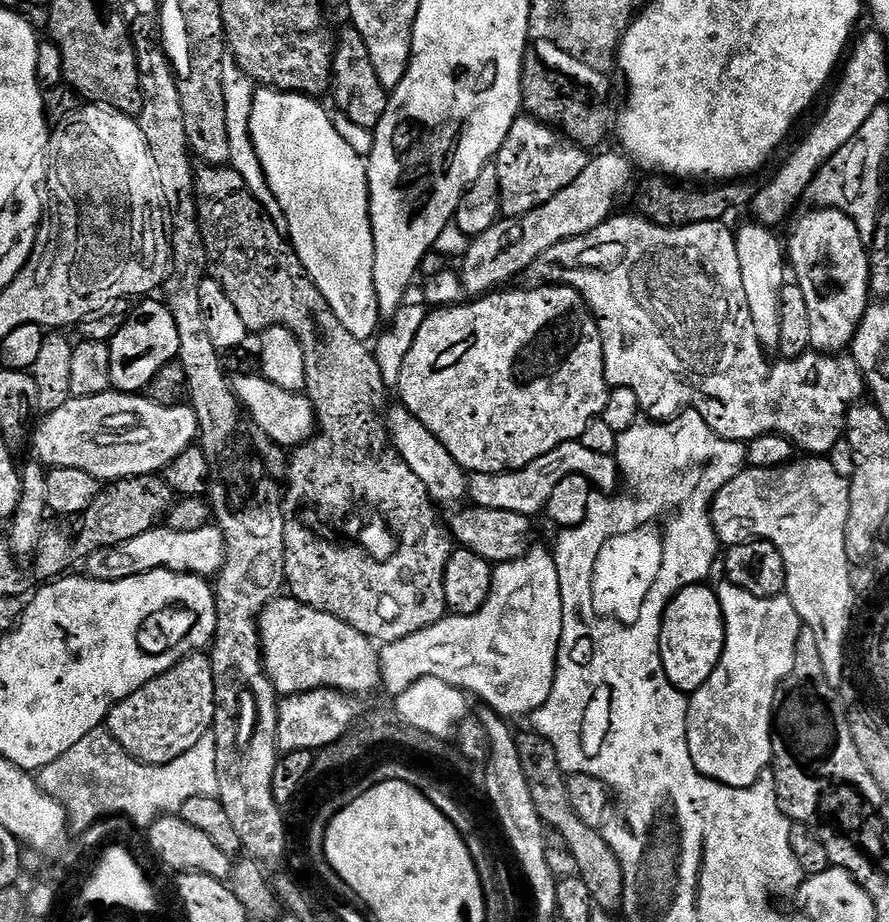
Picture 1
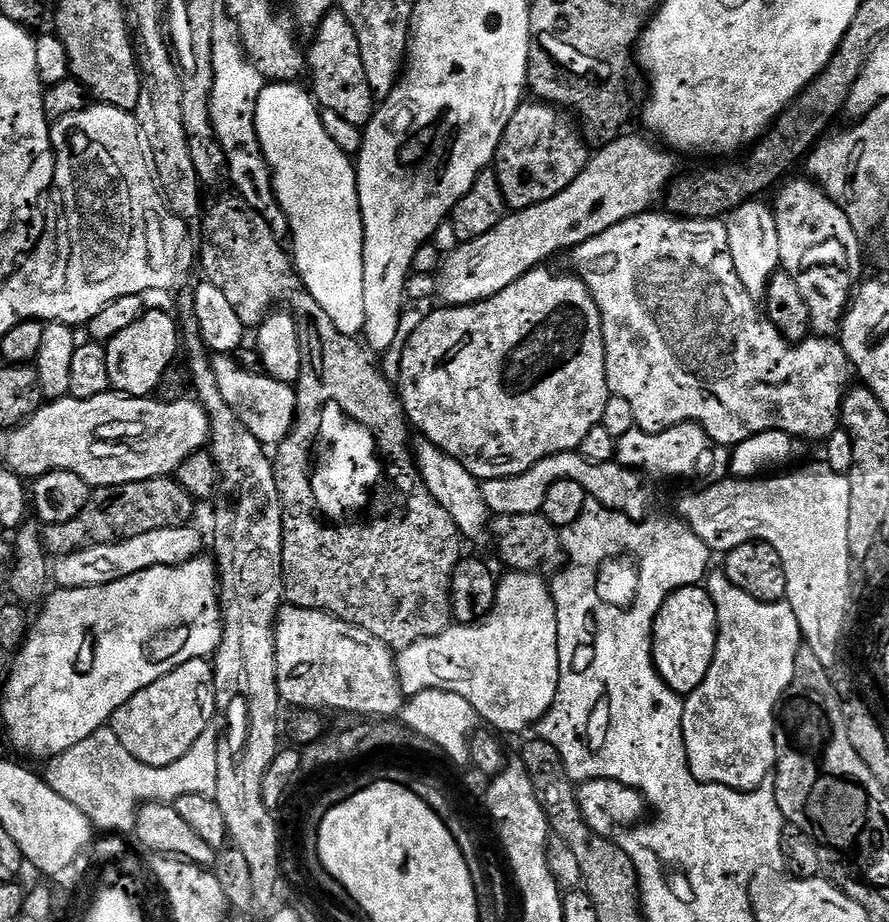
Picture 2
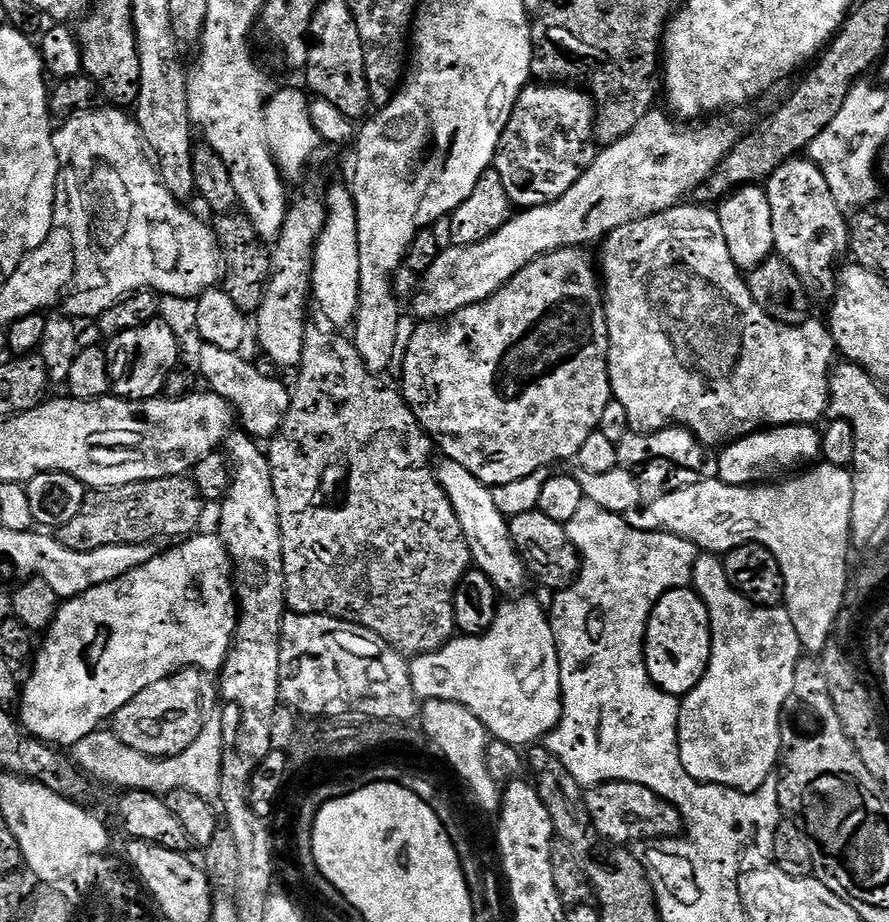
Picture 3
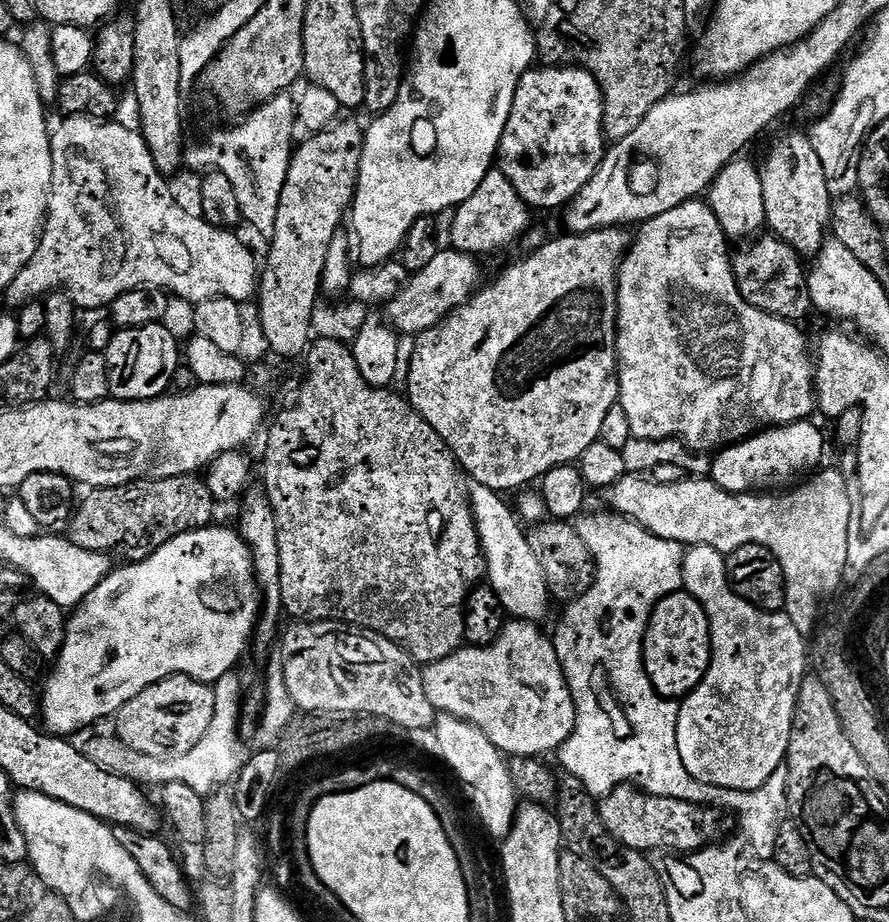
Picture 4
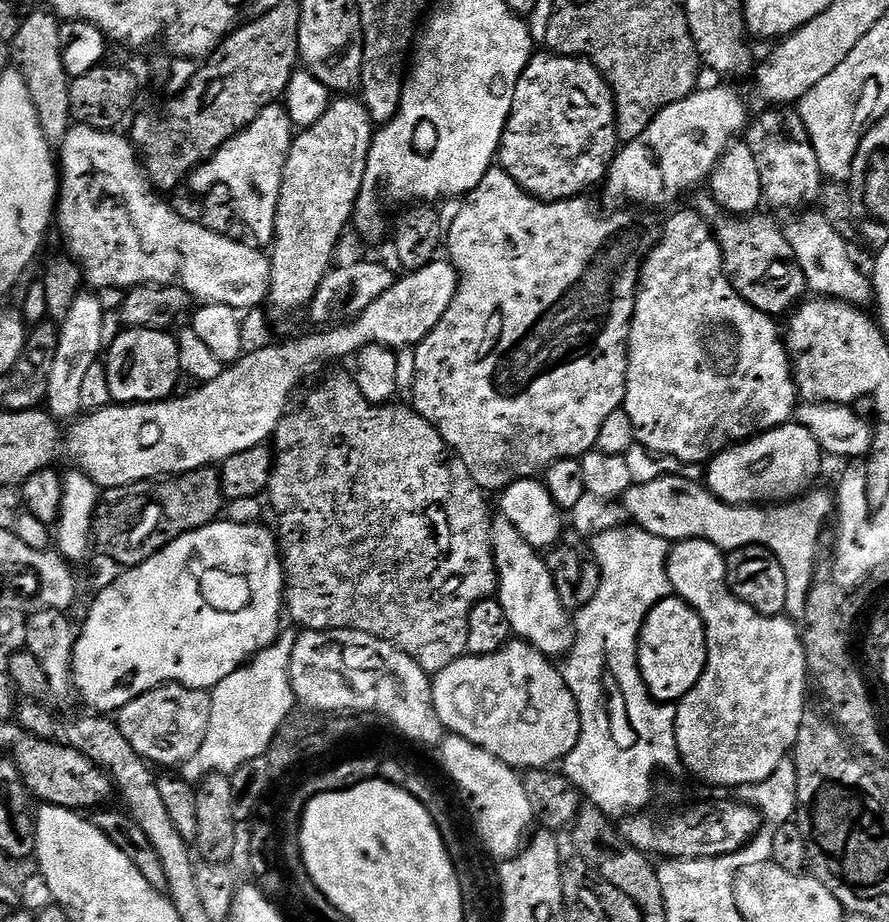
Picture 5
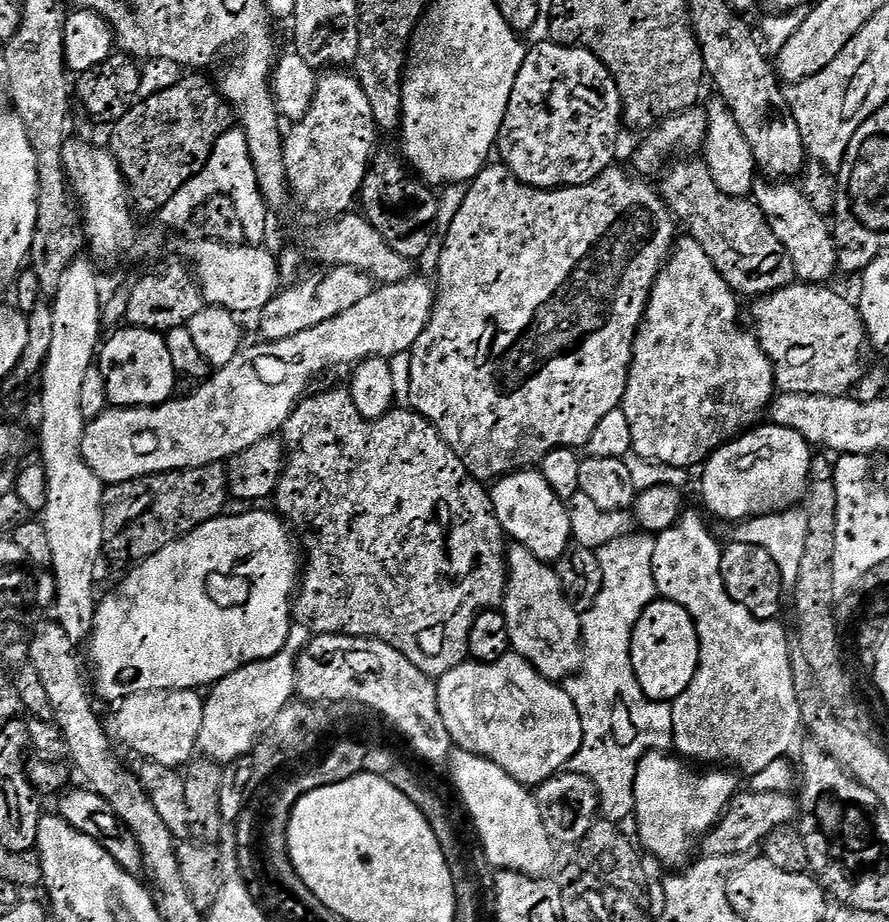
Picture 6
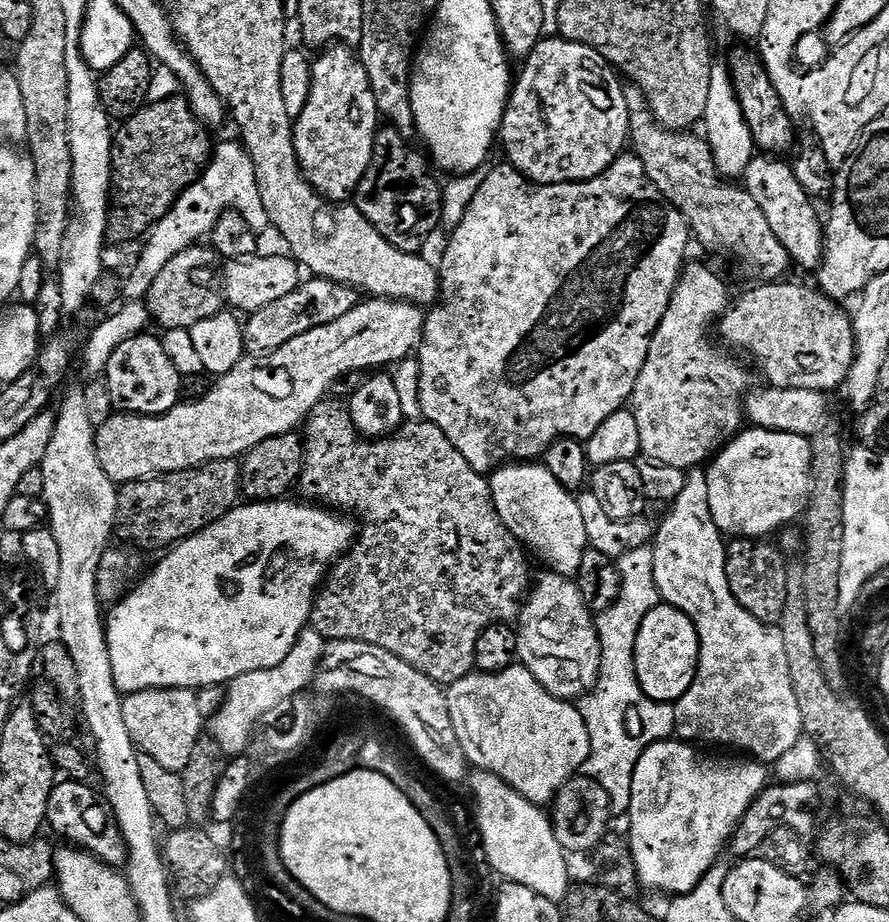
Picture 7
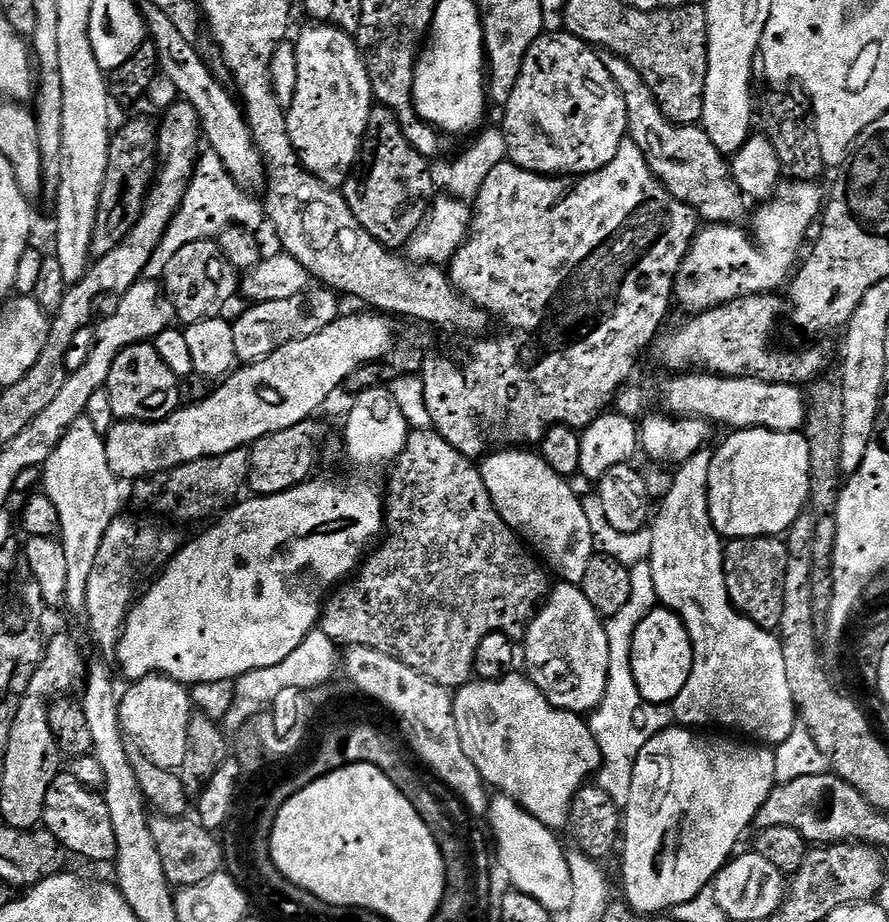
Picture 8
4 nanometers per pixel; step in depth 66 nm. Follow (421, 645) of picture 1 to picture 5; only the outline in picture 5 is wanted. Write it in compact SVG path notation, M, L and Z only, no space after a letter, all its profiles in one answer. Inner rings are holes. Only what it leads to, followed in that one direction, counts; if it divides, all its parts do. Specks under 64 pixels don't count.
M519 638L505 644L494 654L465 654L458 660L452 660L446 670L431 677L434 710L438 710L438 718L451 735L474 742L474 746L494 754L494 758L509 764L511 768L551 769L580 744L580 707L566 686L563 671L552 664L555 663L549 657Z

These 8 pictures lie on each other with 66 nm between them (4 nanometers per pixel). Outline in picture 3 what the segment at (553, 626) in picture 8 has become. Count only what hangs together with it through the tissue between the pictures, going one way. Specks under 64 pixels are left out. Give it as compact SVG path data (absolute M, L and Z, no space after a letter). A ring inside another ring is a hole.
M445 459L443 463L441 468L439 465L435 469L436 479L446 490L454 506L454 512L458 514L458 520L462 522L462 530L475 553L475 567L488 575L490 582L494 582L497 592L519 593L521 591L519 588L528 580L529 565L520 549L516 547L516 543L512 541L509 517L504 516L502 510L498 510L492 488L483 484L478 478L474 478L474 474L466 470L466 466L458 466L458 462L449 459Z

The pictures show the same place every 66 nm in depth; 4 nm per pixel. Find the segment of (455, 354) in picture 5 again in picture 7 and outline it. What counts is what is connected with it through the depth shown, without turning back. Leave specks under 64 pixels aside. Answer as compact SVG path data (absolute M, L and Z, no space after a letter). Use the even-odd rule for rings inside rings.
M622 154L602 174L577 184L533 184L517 168L513 168L507 162L501 162L492 173L489 171L485 175L482 186L478 187L478 192L475 194L473 201L470 202L469 208L465 210L465 216L462 218L461 224L453 230L447 239L449 240L448 245L444 248L444 257L438 260L438 271L440 273L438 303L427 313L424 331L420 334L420 343L418 345L418 359L421 370L420 398L423 419L430 421L434 426L438 426L438 430L442 430L442 434L446 434L446 438L450 438L454 450L458 450L458 454L462 454L462 458L466 458L466 462L470 462L470 466L475 472L481 474L492 474L509 462L539 461L546 449L554 441L561 438L587 442L594 434L594 430L598 430L598 426L602 426L602 422L606 422L606 418L610 418L610 414L621 411L631 401L632 391L638 382L638 374L642 374L642 366L646 362L646 354L650 350L652 336L658 330L658 326L666 314L672 292L676 289L676 285L680 283L680 274L686 267L684 255L688 252L688 242L692 240L688 222L682 218L681 212L660 193L658 186L654 186L654 182L650 182L649 176L645 172L645 167L642 166L641 160L634 154Z

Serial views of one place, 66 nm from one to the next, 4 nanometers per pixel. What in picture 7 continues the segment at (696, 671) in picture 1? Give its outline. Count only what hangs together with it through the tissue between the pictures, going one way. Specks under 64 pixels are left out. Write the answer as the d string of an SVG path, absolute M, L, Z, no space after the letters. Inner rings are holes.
M662 602L646 614L636 639L636 677L649 698L659 704L680 700L694 682L699 657L698 630L686 613Z

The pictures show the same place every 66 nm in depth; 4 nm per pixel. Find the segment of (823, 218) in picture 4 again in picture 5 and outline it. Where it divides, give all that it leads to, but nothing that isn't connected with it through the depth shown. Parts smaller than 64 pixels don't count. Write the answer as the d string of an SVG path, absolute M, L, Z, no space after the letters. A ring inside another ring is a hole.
M772 106L753 119L746 129L746 143L758 162L763 199L772 208L804 210L815 205L822 195L826 177L820 171L816 151L808 137L799 111L788 106Z

